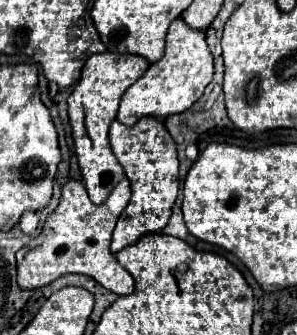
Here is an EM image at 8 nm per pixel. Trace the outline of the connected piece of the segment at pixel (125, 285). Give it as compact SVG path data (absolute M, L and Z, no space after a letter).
M123 178L115 186L115 190L109 194L109 198L101 206L95 206L87 196L85 186L81 182L69 180L63 186L63 196L61 196L57 210L47 218L41 234L17 252L17 284L23 290L35 290L35 288L43 288L43 286L51 284L53 280L57 280L65 274L85 274L85 276L91 276L93 280L97 280L103 288L107 288L119 296L131 294L133 292L133 276L117 262L115 254L111 252L111 234L113 234L113 228L115 228L115 222L117 222L121 210L129 202L129 196L131 196L131 186L129 186L129 180Z

